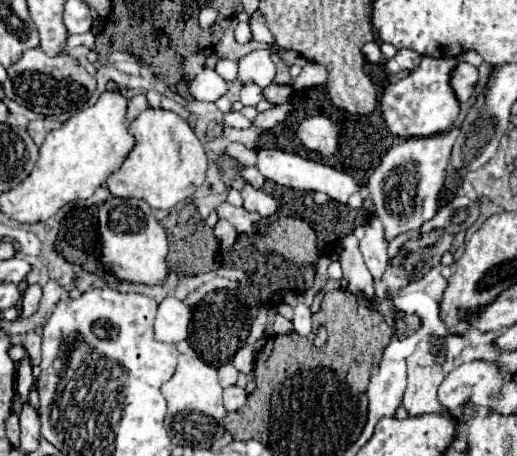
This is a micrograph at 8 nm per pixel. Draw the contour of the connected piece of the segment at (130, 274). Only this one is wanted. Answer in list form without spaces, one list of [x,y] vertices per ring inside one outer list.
[[[111,197],[99,207],[99,233],[101,257],[99,263],[105,271],[121,281],[143,285],[165,285],[169,277],[167,267],[167,233],[155,219],[151,207],[141,199]]]

